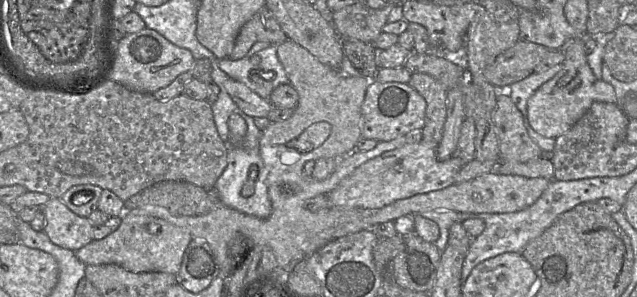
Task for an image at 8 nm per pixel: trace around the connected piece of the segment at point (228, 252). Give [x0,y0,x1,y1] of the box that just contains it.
[169,39,423,277]

